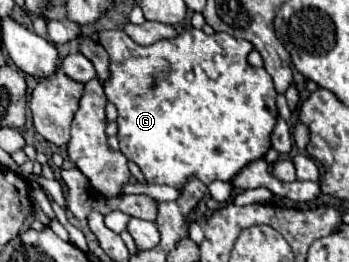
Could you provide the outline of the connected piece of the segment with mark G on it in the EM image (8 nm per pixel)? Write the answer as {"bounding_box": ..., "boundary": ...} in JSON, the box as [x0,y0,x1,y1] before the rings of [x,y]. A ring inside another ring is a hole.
{"bounding_box":[98,28,278,188],"boundary":[[[190,28],[190,30],[186,30],[184,34],[180,34],[180,36],[172,38],[172,40],[160,40],[160,42],[152,44],[152,46],[136,44],[124,30],[104,30],[104,32],[100,32],[100,40],[98,42],[110,54],[110,74],[112,74],[112,78],[110,78],[108,84],[104,84],[104,92],[106,92],[108,100],[114,102],[116,108],[118,108],[118,140],[120,140],[120,150],[126,154],[128,160],[134,160],[140,166],[146,182],[150,182],[150,184],[168,184],[168,186],[174,186],[174,188],[182,188],[186,178],[192,176],[192,174],[198,176],[204,184],[210,184],[214,180],[232,182],[232,178],[246,164],[250,164],[252,160],[262,158],[270,150],[270,134],[272,134],[272,130],[276,126],[276,120],[278,120],[276,90],[274,90],[270,74],[264,68],[252,68],[246,62],[248,52],[254,48],[248,40],[238,40],[238,38],[228,36],[224,32],[216,32],[212,36],[206,36],[202,30]]]}

